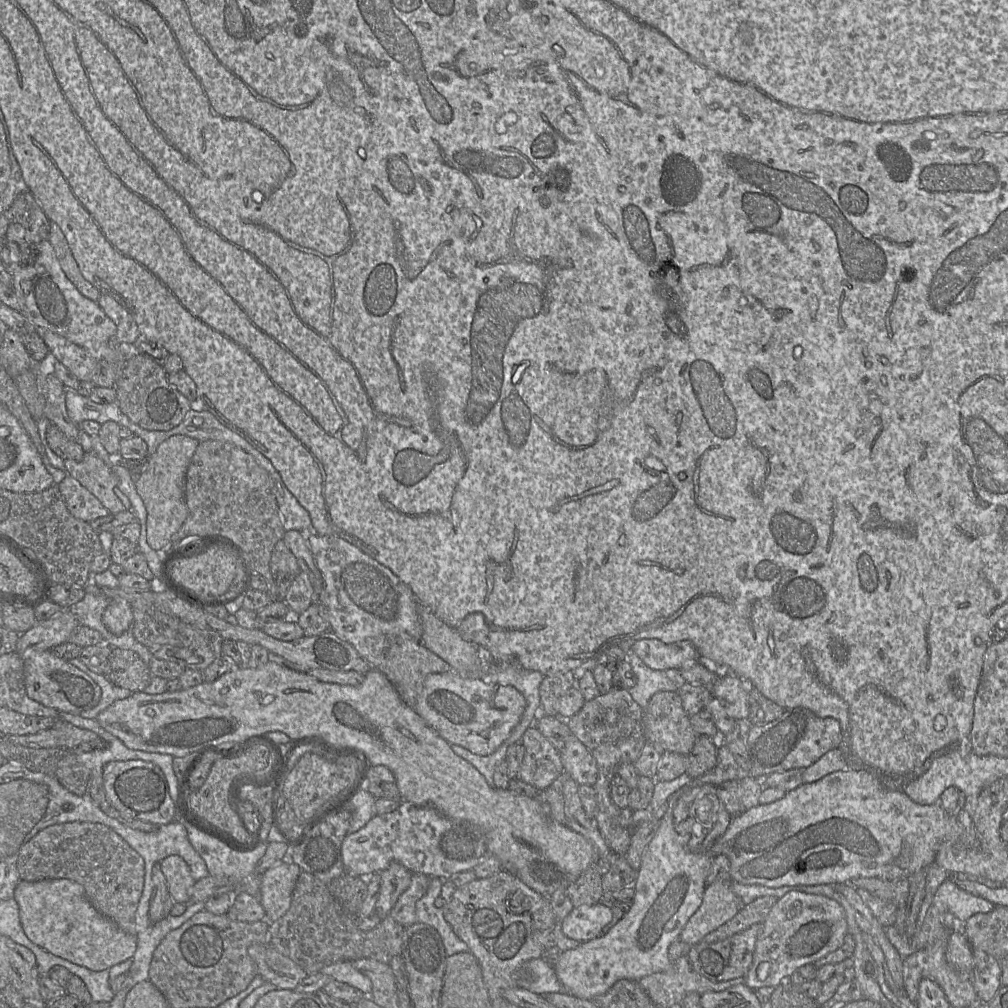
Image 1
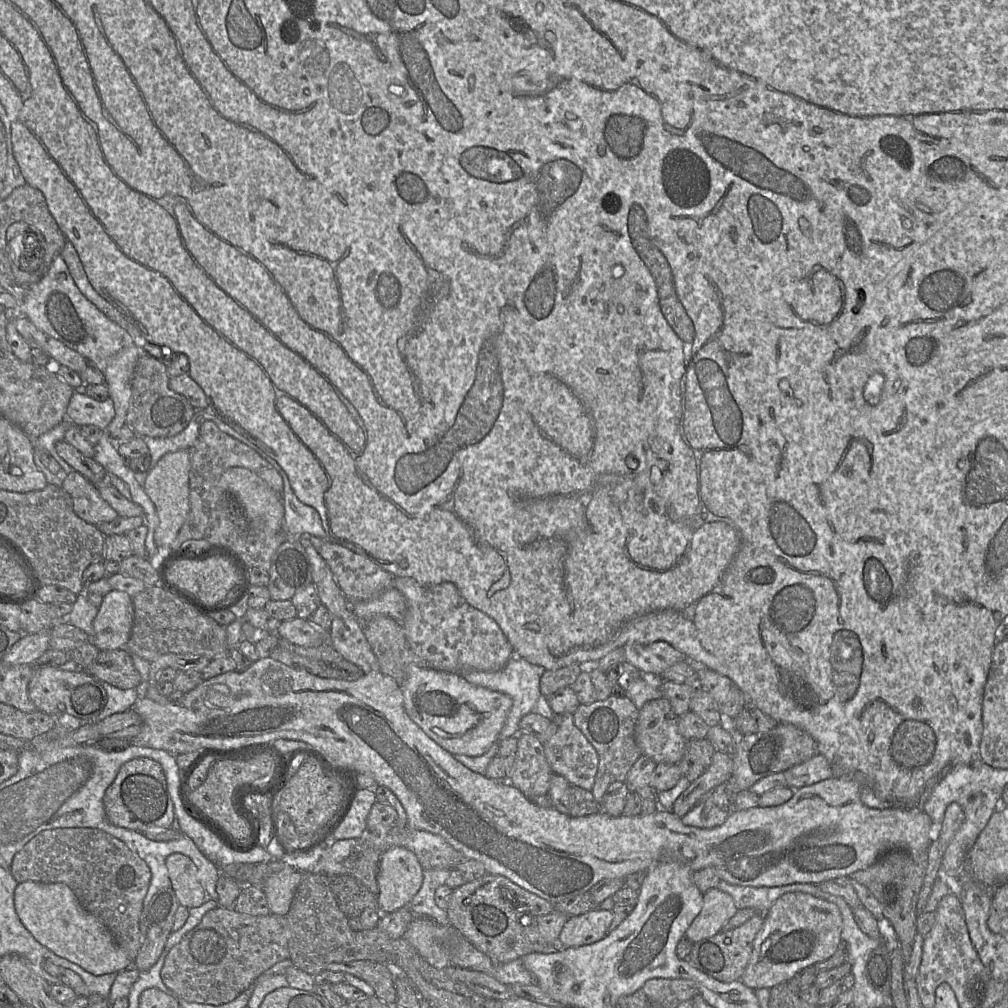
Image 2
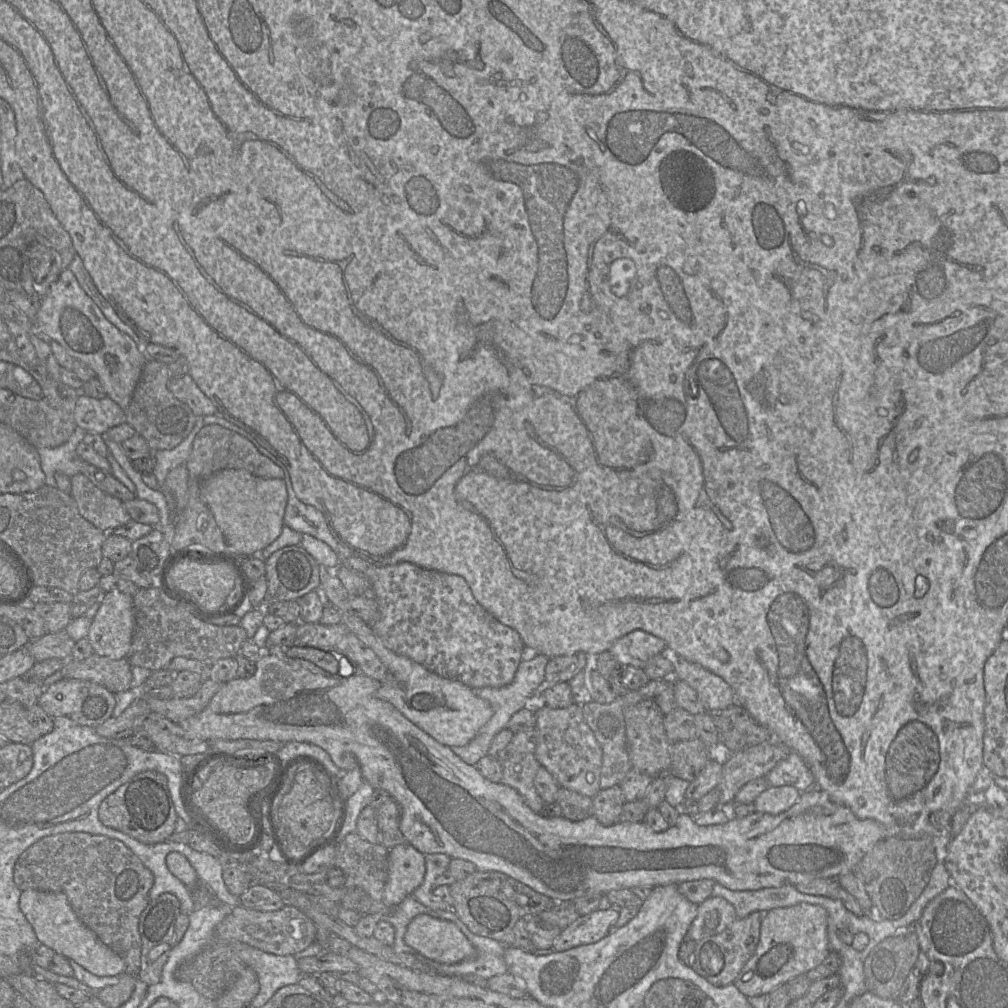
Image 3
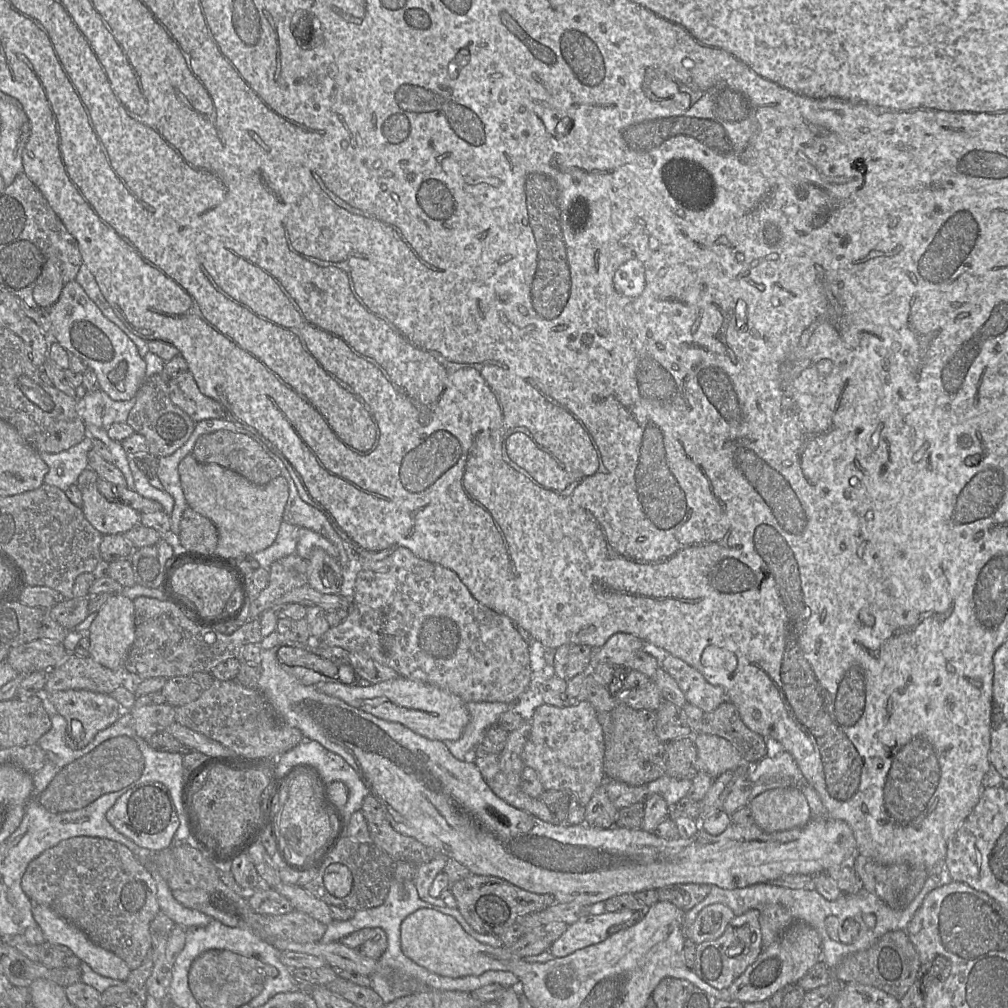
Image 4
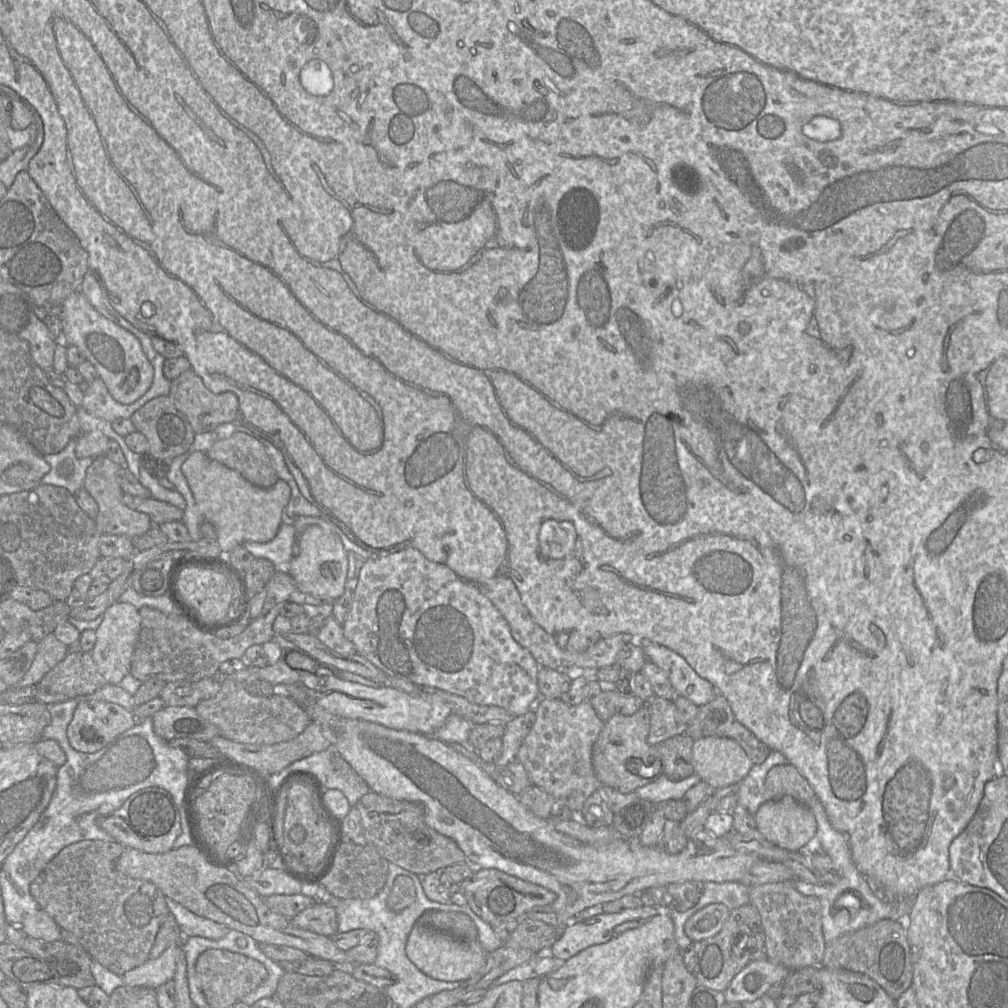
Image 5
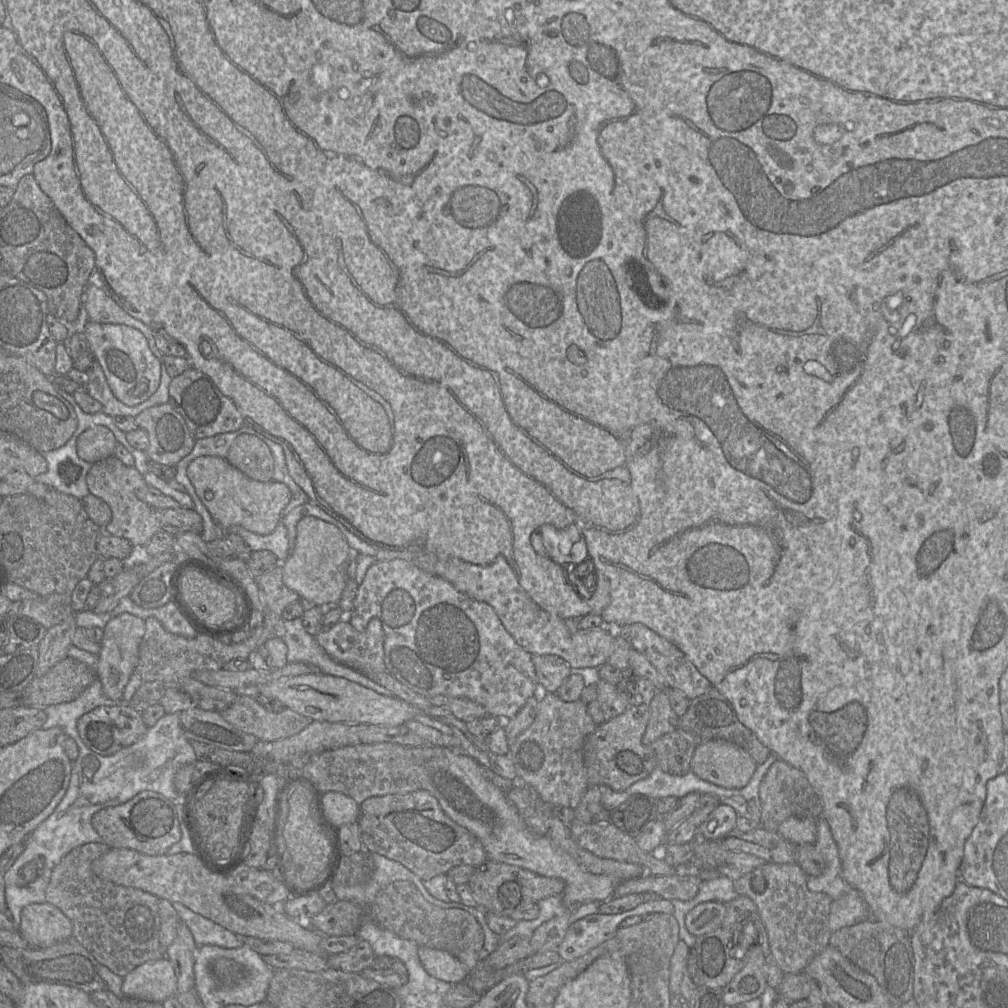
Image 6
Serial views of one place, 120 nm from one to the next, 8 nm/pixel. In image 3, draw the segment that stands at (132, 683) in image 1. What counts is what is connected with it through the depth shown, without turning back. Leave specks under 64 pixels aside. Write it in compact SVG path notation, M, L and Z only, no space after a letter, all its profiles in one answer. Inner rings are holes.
M94 653L82 661L70 657L60 671L63 679L90 681L115 694L131 688L131 667L126 658L112 660Z

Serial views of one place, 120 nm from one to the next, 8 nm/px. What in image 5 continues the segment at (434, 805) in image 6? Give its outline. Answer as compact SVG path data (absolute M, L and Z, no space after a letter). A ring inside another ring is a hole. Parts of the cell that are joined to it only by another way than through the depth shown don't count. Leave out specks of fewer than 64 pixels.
M370 791L355 805L361 816L366 844L383 858L416 875L425 875L440 868L467 862L457 843L435 830L424 821L424 807L420 803L392 799Z

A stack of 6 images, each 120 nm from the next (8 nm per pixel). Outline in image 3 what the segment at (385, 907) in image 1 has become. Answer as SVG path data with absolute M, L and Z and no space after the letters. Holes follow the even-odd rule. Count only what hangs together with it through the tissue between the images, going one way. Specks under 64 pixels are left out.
M404 843L389 849L388 859L388 878L382 901L388 907L395 907L423 883L425 855Z

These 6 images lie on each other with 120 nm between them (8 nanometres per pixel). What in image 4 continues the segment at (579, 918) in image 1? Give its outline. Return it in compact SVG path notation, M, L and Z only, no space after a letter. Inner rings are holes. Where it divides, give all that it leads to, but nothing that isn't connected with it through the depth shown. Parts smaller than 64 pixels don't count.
M645 910L641 911L617 911L617 912L606 912L600 915L587 915L580 918L577 922L573 923L568 927L568 929L562 934L560 938L558 938L548 949L555 958L562 958L568 956L575 951L595 945L603 942L609 936L608 929L614 925L622 924L628 921L634 914L634 912L641 912L643 916L647 912Z

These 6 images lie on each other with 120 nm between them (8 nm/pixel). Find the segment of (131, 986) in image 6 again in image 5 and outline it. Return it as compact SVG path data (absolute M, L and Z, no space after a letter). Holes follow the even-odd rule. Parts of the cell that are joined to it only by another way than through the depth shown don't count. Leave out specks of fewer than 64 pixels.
M173 944L169 946L158 958L148 959L141 966L126 972L123 975L124 985L131 987L148 987L156 990L162 984L173 980L176 972L177 948L179 945L180 944Z

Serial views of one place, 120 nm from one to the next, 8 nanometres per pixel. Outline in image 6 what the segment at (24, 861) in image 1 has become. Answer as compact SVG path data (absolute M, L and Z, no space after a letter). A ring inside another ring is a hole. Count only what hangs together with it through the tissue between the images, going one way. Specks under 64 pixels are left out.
M87 843L81 846L78 846L71 850L62 860L61 862L52 870L50 882L46 888L45 899L46 902L52 904L59 908L71 921L72 923L72 936L87 949L87 951L98 961L99 964L102 964L108 967L113 973L125 977L129 972L131 972L136 967L148 961L159 960L166 955L166 950L162 948L159 941L159 933L160 933L160 919L158 914L158 903L159 898L156 896L145 892L138 888L122 886L115 884L111 881L104 880L98 877L92 870L91 864L93 860L98 858L99 856L106 853L110 847L105 843Z

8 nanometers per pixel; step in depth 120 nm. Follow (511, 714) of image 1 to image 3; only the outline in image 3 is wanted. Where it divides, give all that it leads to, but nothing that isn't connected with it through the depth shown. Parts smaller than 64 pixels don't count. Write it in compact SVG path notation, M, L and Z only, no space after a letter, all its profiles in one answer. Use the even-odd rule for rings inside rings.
M320 567L320 587L327 600L341 616L345 625L360 641L372 649L386 668L386 676L377 691L377 697L391 703L408 720L425 731L440 744L448 747L465 746L493 716L491 705L474 694L460 681L441 677L413 660L388 649L371 627L354 614L350 595L331 569Z

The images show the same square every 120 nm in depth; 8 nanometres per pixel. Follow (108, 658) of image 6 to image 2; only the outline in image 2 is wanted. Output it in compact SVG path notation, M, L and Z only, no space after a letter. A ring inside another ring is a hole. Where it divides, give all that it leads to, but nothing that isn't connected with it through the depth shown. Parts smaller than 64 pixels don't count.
M112 589L103 601L93 621L92 642L100 651L126 647L134 619L132 597Z

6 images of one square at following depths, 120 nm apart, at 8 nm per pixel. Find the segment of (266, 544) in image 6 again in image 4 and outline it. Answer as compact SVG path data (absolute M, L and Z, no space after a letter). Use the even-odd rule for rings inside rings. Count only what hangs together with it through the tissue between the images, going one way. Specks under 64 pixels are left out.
M283 521L274 543L263 551L253 554L262 568L269 570L275 561L296 553L300 527Z

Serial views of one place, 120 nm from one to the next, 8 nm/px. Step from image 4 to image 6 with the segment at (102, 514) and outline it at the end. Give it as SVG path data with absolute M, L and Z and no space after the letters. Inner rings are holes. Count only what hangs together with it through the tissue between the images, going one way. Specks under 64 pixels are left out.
M113 455L92 464L86 481L90 493L106 502L112 511L111 521L102 528L103 533L125 538L139 549L143 548L154 534L161 531L156 510L136 496L136 490L148 484L135 467L126 466Z

